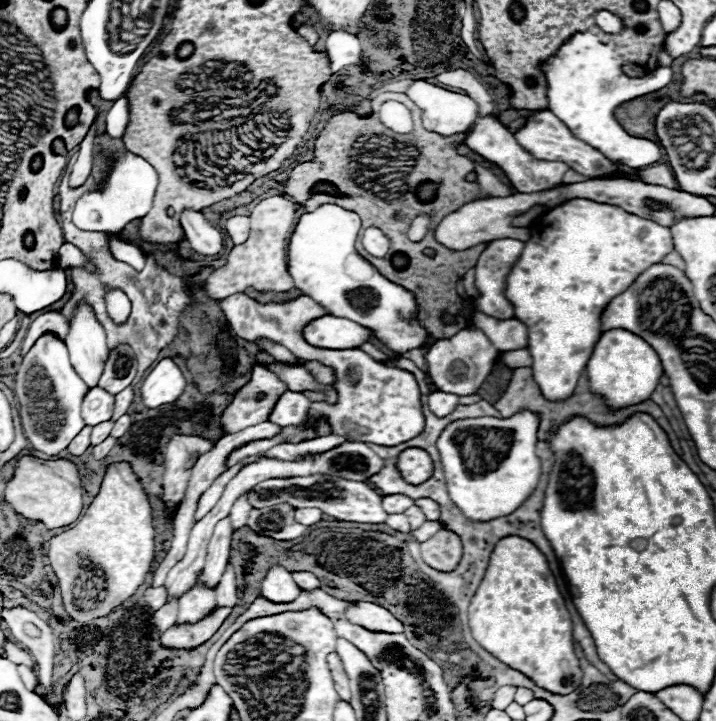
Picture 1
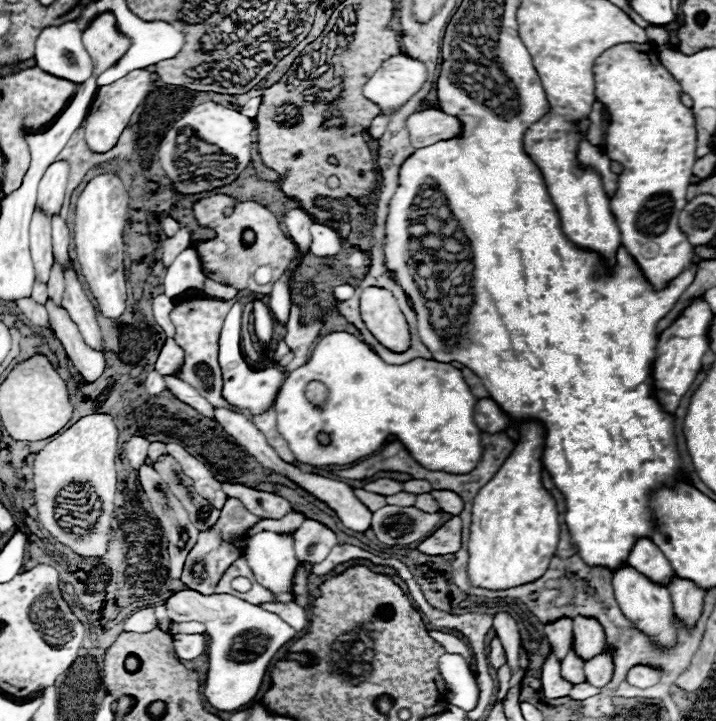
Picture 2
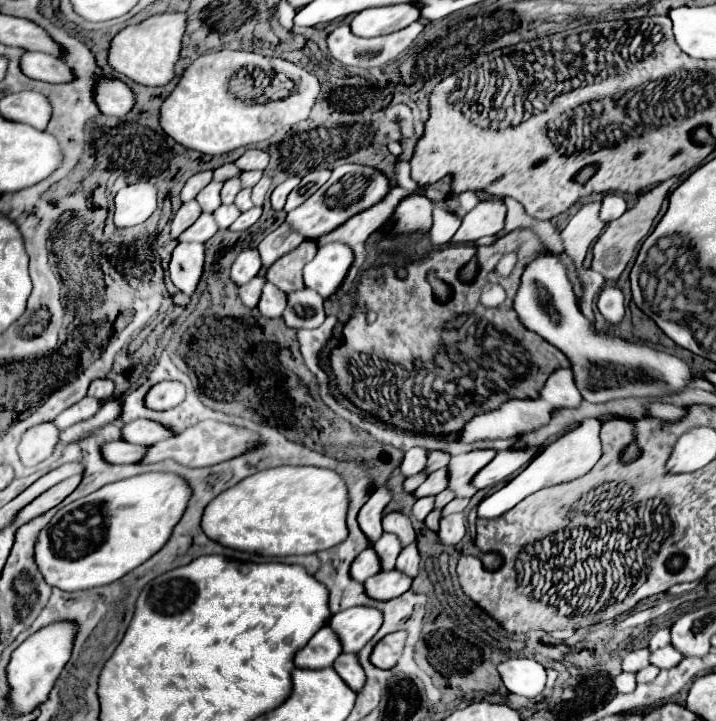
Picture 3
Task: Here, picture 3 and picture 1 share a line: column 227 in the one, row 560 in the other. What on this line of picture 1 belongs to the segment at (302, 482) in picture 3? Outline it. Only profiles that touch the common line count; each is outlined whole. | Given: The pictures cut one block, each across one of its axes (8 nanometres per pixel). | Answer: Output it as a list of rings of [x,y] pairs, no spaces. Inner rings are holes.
[[[506,536],[496,544],[484,580],[470,600],[468,624],[474,640],[484,650],[488,650],[494,658],[512,666],[514,670],[522,670],[522,674],[528,676],[536,686],[552,694],[570,694],[580,686],[584,672],[580,670],[580,660],[574,652],[570,612],[564,606],[564,598],[548,568],[546,556],[540,554],[540,550],[532,542],[518,536]]]

